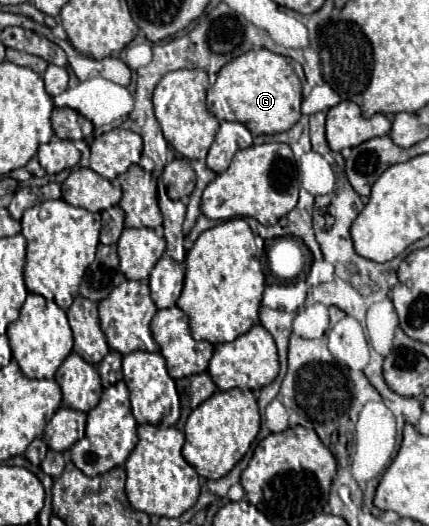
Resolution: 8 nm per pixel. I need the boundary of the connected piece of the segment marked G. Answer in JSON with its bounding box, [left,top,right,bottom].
[207,49,302,135]

